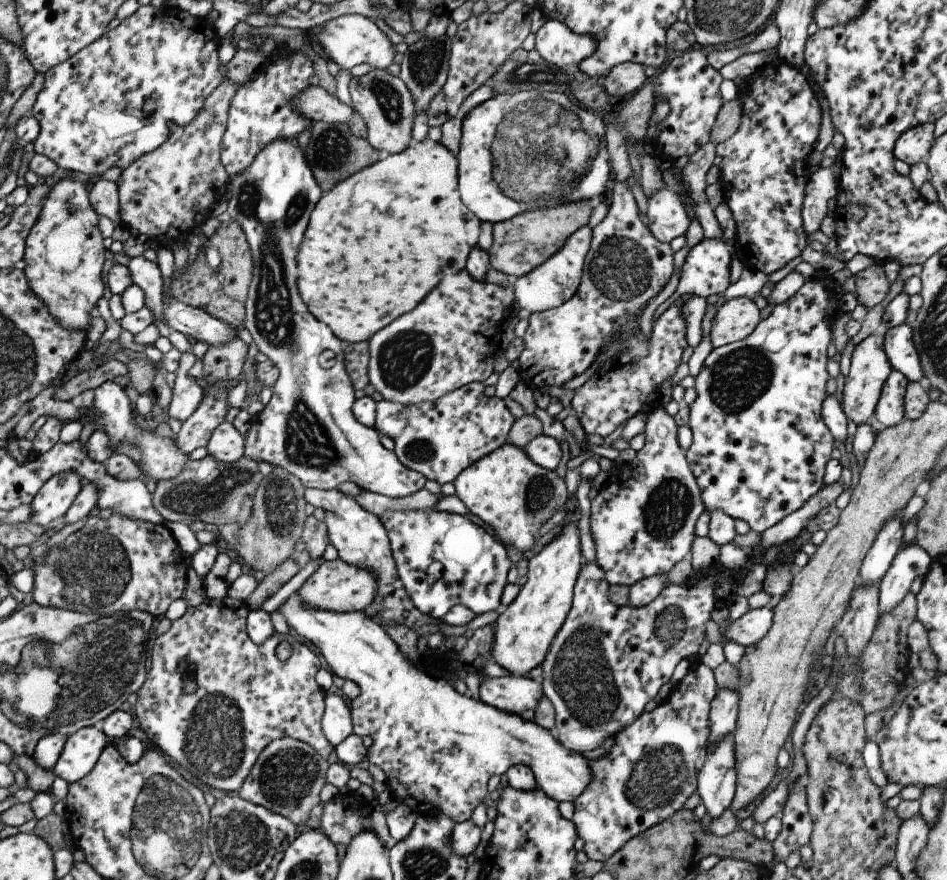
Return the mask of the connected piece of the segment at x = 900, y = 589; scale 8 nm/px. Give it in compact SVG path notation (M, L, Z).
M914 542L900 548L878 584L878 613L889 612L905 598L912 580L929 571L931 559Z

